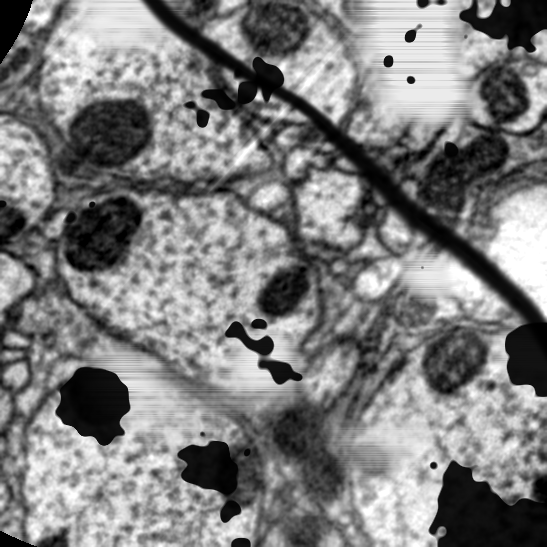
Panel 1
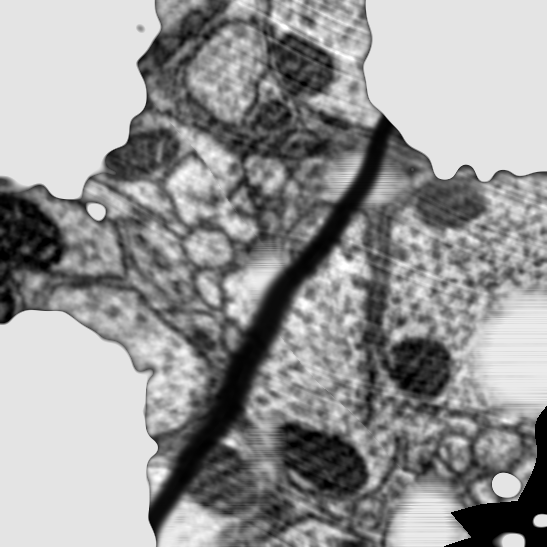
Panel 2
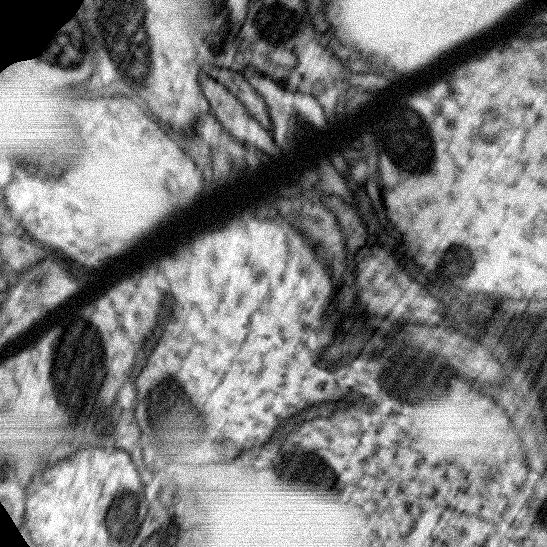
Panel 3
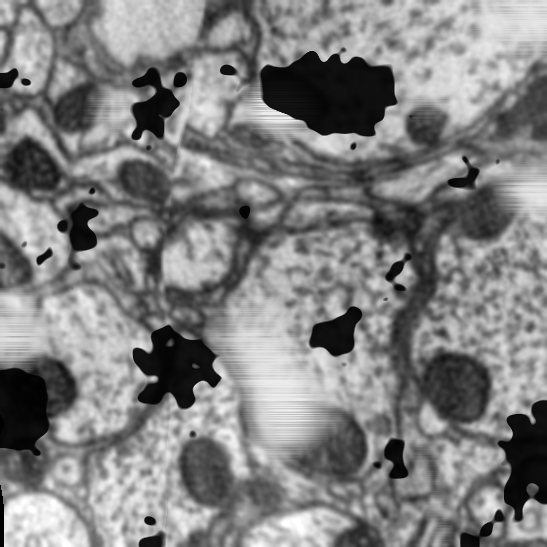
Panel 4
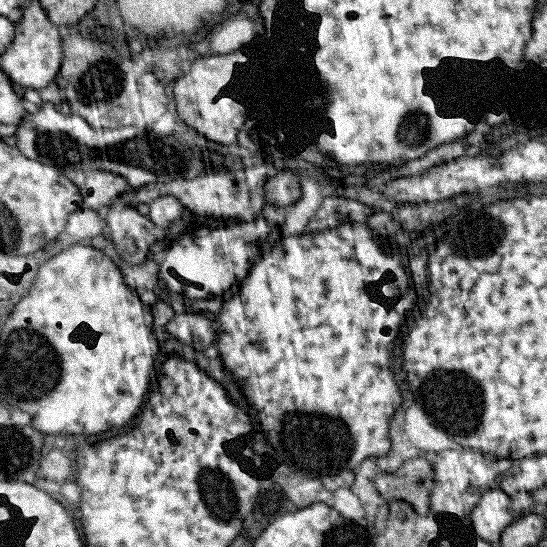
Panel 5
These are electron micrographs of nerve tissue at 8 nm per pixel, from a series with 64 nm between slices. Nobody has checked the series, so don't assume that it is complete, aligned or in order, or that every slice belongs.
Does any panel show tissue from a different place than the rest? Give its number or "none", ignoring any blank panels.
none

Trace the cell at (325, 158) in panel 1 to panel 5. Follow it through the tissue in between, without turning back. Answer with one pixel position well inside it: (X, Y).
(193, 329)

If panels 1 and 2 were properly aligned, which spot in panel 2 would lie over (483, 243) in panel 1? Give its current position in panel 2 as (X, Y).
(148, 60)

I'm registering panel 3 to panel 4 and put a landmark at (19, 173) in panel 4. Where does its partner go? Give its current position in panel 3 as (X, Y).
(199, 22)

